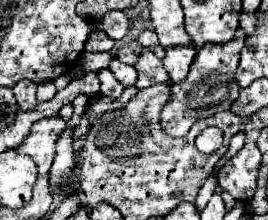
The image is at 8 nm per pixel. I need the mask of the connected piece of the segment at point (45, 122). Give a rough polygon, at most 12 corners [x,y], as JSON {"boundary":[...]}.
{"boundary":[[44,117],[32,125],[18,147],[38,165],[38,177],[48,179],[54,141],[66,119]]}

